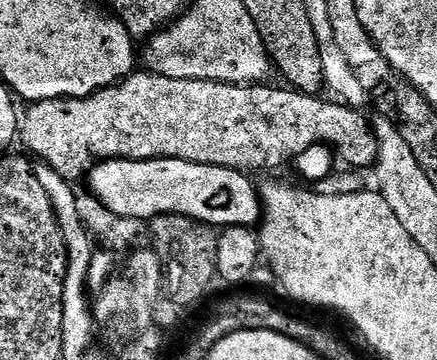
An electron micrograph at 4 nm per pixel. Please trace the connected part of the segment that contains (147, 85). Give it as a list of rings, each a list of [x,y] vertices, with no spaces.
[[[134,71],[125,78],[124,81],[117,82],[116,85],[109,85],[105,89],[95,91],[86,97],[60,97],[59,99],[43,99],[32,102],[29,109],[19,121],[19,141],[22,141],[28,152],[32,154],[38,162],[50,165],[59,175],[63,175],[66,181],[77,183],[91,169],[95,159],[100,161],[110,161],[122,157],[128,161],[146,161],[156,157],[170,157],[171,159],[183,159],[191,163],[200,165],[214,165],[215,167],[227,167],[228,169],[239,169],[242,171],[254,171],[253,169],[267,169],[267,171],[277,171],[277,161],[281,161],[288,166],[296,161],[297,157],[303,154],[309,147],[315,144],[328,145],[338,158],[346,161],[348,168],[353,171],[369,171],[374,168],[377,162],[377,140],[373,134],[373,121],[365,118],[364,112],[358,109],[351,109],[347,105],[338,103],[336,100],[328,99],[324,101],[324,96],[303,93],[288,87],[272,89],[269,83],[254,83],[252,85],[232,85],[226,81],[204,81],[203,79],[167,79],[163,75],[155,75],[148,71]]]

